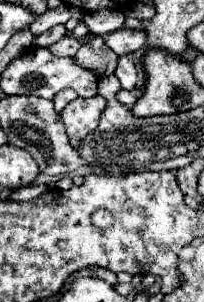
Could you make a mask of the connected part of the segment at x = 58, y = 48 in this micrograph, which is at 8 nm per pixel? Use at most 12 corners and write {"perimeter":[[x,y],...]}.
{"perimeter":[[65,35],[49,49],[57,57],[73,57],[79,41]]}

